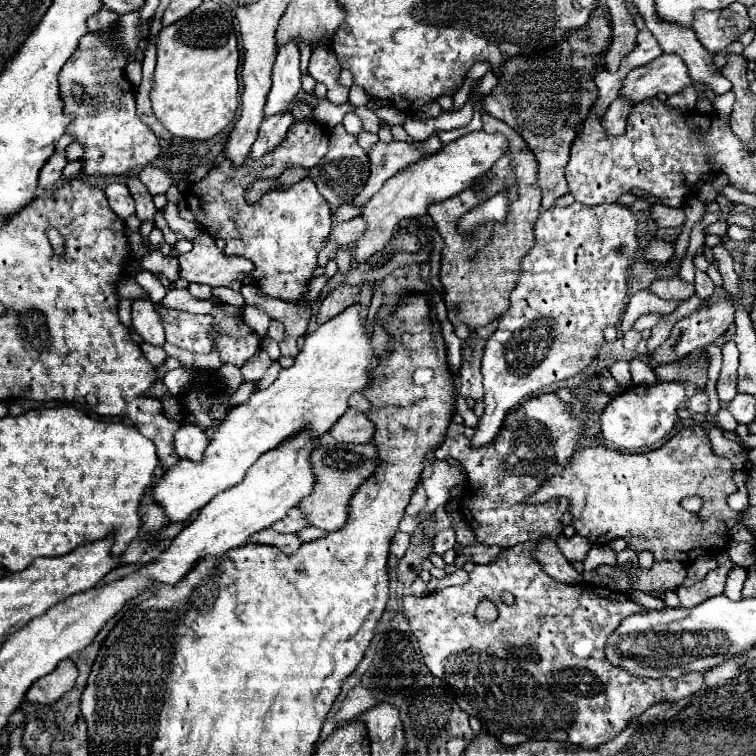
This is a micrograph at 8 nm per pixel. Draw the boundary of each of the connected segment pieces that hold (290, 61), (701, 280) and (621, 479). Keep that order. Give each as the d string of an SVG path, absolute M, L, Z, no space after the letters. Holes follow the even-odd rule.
M294 40L282 44L276 52L274 68L272 68L272 90L268 94L266 116L272 116L280 110L290 110L296 120L310 120L312 110L306 104L292 104L301 88L300 50Z
M696 270L696 294L700 296L700 298L704 298L704 300L708 300L708 298L712 298L712 294L714 294L714 284L712 284L712 280L708 278L708 274L706 272L700 272L700 270Z
M702 428L678 432L664 446L648 452L620 452L616 448L578 448L572 454L568 466L560 470L556 476L548 478L536 494L526 498L528 504L544 504L550 496L566 498L570 504L572 526L574 530L592 540L594 544L608 544L614 538L626 538L628 546L636 552L650 550L656 560L678 560L686 564L704 554L704 546L708 550L720 550L730 540L730 528L736 524L738 514L728 508L726 496L736 492L736 484L732 482L732 464L726 458L716 456L710 450L708 438ZM686 496L702 498L700 514L686 512L680 506L680 500Z

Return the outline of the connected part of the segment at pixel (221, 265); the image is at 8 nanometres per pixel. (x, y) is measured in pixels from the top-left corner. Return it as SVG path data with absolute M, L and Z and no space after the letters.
M200 234L188 254L180 254L180 276L188 282L208 284L212 288L226 286L240 290L254 270L254 264L242 256L226 256L212 236Z

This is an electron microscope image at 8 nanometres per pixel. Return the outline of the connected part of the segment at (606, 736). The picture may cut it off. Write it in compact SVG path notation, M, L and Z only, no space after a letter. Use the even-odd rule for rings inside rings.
M536 542L516 544L498 554L490 564L476 566L470 580L462 586L450 586L426 596L404 596L402 610L416 636L426 666L436 678L442 678L456 696L458 706L482 722L484 730L504 746L516 746L524 740L558 740L572 742L580 748L596 748L618 736L634 718L656 702L676 702L692 696L702 686L702 674L690 672L678 680L644 678L636 680L622 668L612 668L604 656L608 636L620 622L644 610L622 592L612 592L602 586L564 584L550 578L532 558ZM510 590L516 598L514 606L504 606L500 594ZM480 600L492 600L500 616L492 624L476 620L474 610Z

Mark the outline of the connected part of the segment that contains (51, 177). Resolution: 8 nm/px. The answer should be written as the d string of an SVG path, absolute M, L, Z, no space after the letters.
M64 150L62 152L56 152L46 162L46 166L40 170L40 180L38 180L40 188L52 188L52 186L56 186L56 182L62 178L62 170L64 170L66 164L68 164L66 152Z

